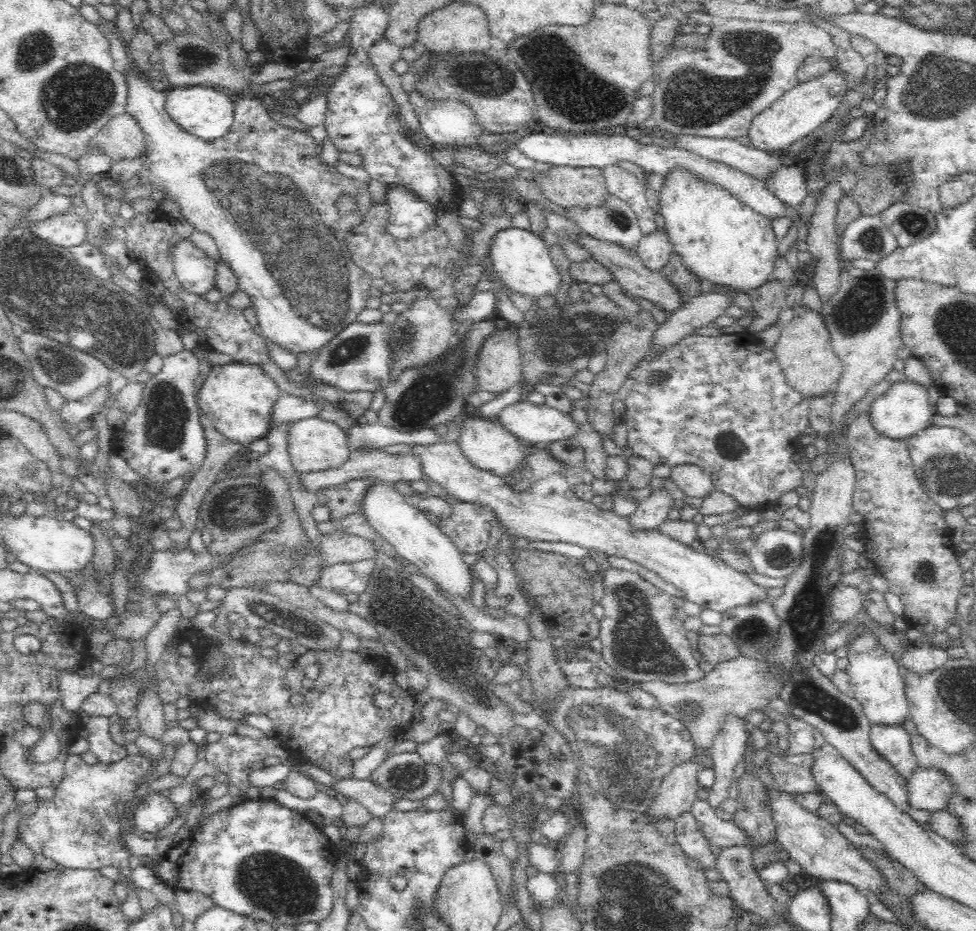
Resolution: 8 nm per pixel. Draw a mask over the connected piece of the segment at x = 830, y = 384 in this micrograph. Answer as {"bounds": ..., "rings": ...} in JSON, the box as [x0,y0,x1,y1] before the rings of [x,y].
{"bounds":[773,305,842,400],"rings":[[[800,305],[792,309],[793,318],[787,322],[779,334],[773,352],[778,365],[784,373],[786,384],[810,400],[812,397],[823,397],[833,391],[842,374],[842,364],[835,356],[831,346],[831,337],[819,312]]]}

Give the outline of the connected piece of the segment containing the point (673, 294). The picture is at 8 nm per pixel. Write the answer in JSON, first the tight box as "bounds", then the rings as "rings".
{"bounds":[576,231,684,312],"rings":[[[583,231],[580,234],[580,238],[576,240],[576,243],[590,252],[592,260],[596,260],[599,264],[605,266],[611,273],[613,281],[618,283],[626,292],[630,292],[632,296],[646,298],[646,300],[656,304],[656,306],[666,312],[672,312],[676,308],[680,308],[680,304],[684,302],[677,289],[673,288],[670,282],[666,281],[666,278],[663,278],[661,272],[651,272],[648,268],[644,267],[636,251],[626,249],[606,240],[593,238]]]}

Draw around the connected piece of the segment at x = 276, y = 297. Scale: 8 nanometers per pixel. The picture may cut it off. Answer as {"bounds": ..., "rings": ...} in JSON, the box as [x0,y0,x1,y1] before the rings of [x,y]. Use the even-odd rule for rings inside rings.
{"bounds":[122,61,373,356],"rings":[[[133,61],[122,74],[126,81],[124,113],[134,117],[144,135],[144,162],[136,176],[140,184],[162,190],[165,198],[174,198],[181,220],[188,220],[196,232],[209,234],[216,241],[220,259],[236,276],[241,292],[252,299],[258,330],[276,345],[290,349],[298,356],[307,352],[316,355],[369,304],[371,277],[367,276],[349,256],[344,240],[352,226],[361,224],[373,204],[369,184],[328,171],[320,158],[309,132],[285,127],[268,115],[261,98],[236,95],[232,109],[234,120],[229,131],[220,138],[206,142],[182,131],[164,108],[165,91],[155,91],[149,77],[144,77]],[[350,197],[353,210],[344,214],[341,202]]]}

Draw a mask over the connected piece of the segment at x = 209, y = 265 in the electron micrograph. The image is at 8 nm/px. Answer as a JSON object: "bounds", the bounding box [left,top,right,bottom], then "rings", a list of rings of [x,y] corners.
{"bounds":[172,241,218,298],"rings":[[[190,241],[176,244],[172,250],[173,269],[183,290],[203,298],[212,288],[216,288],[218,262]]]}

